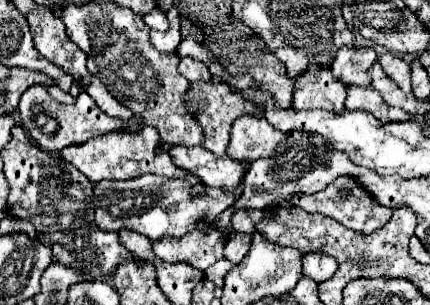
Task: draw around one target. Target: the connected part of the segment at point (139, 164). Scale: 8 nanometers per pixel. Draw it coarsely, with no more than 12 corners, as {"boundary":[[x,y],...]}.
{"boundary":[[156,128],[110,132],[68,146],[62,158],[92,184],[150,172],[188,178],[166,150]]}

